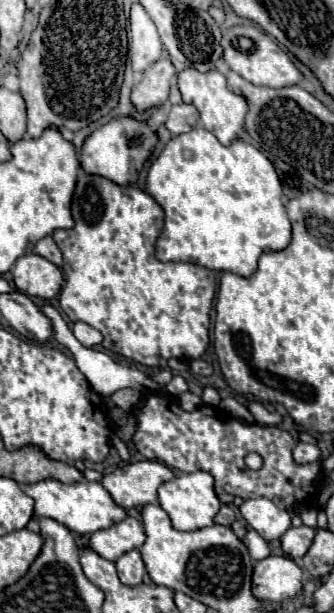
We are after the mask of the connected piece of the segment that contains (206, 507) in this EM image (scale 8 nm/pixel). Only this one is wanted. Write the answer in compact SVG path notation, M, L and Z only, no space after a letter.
M206 471L182 473L182 475L174 477L172 481L164 483L158 489L158 501L160 501L160 507L170 515L172 525L180 531L196 531L206 525L212 525L214 517L220 509L220 501L214 491L214 479Z

